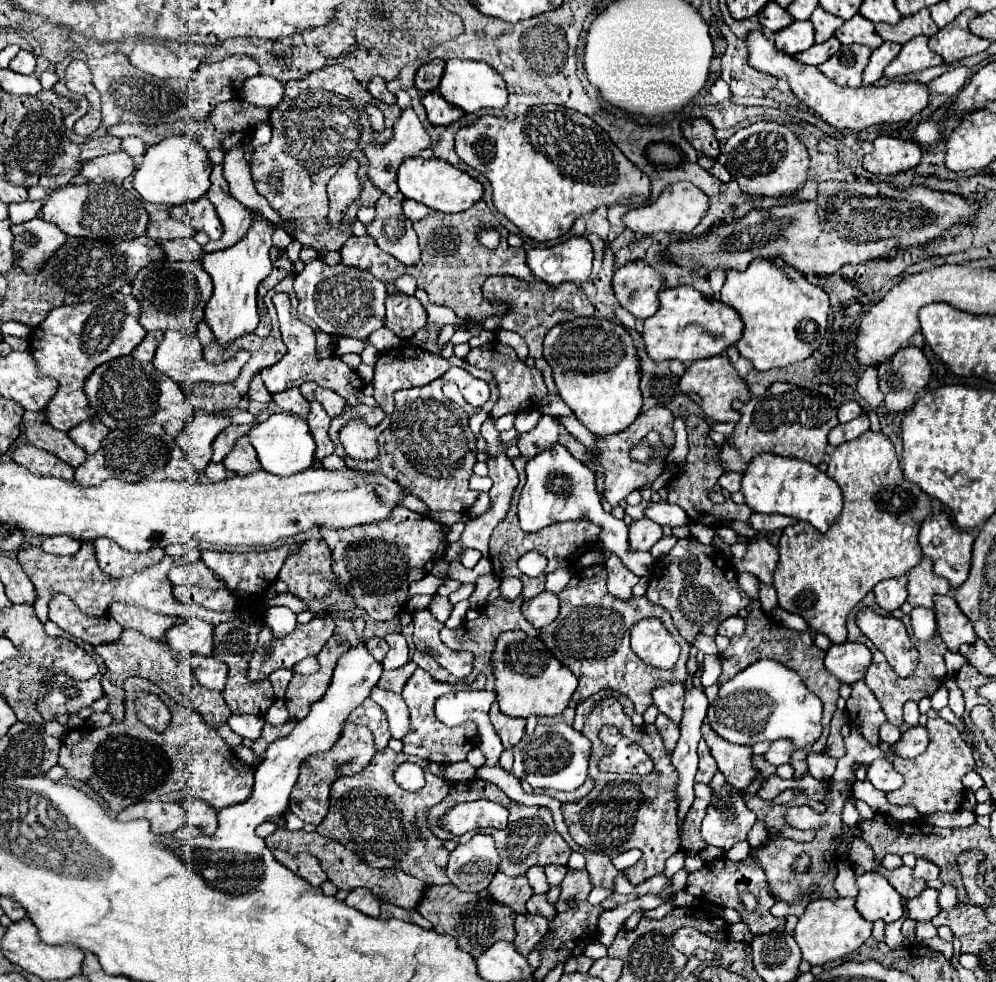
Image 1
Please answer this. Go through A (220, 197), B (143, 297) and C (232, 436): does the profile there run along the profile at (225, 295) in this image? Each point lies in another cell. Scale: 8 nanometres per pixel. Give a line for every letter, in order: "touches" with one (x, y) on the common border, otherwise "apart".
A: touches (236, 242)
B: touches (211, 280)
C: apart

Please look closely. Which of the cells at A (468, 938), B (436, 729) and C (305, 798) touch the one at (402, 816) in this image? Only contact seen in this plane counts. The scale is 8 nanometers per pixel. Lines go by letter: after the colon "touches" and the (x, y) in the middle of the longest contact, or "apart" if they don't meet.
A: touches (437, 884)
B: touches (416, 757)
C: touches (329, 801)

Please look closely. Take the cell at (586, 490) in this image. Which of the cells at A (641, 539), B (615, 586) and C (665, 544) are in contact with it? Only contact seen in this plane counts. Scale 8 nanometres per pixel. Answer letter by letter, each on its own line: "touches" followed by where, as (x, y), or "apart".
A: touches (629, 543)
B: touches (624, 564)
C: touches (652, 556)

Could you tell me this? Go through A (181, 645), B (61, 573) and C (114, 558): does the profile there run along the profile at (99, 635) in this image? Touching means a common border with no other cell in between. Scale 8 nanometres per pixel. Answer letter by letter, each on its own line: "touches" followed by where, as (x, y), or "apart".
A: apart
B: touches (75, 606)
C: apart

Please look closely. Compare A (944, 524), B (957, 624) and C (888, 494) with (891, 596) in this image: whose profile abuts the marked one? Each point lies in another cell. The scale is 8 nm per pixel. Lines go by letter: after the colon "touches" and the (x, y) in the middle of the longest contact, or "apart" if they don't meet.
A: apart
B: apart
C: touches (887, 578)

